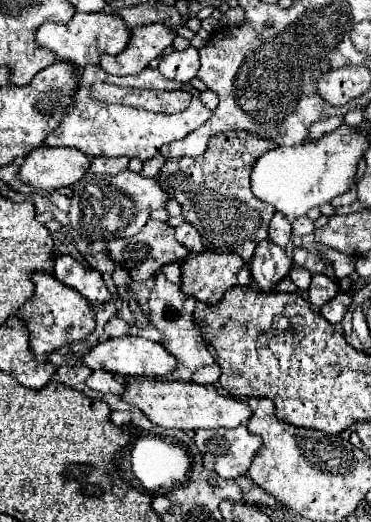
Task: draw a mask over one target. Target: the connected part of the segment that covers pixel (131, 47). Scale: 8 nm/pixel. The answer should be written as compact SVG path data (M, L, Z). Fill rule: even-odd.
M152 23L132 29L126 49L118 55L102 53L100 67L110 75L134 75L150 65L152 59L172 47L176 33L166 25Z

